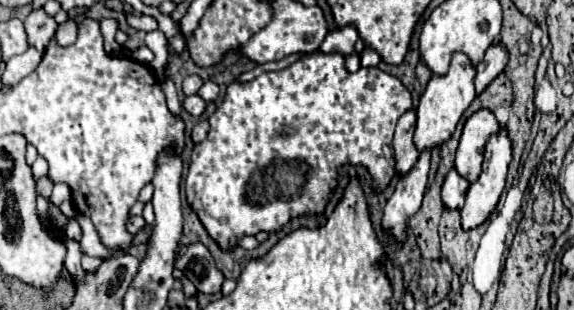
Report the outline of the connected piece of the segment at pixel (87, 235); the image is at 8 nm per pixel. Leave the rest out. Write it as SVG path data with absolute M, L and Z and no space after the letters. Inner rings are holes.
M77 214L76 219L82 227L82 239L81 239L81 252L83 254L89 254L89 256L99 256L99 258L109 258L113 254L113 250L107 250L103 248L95 228L89 218L83 216L83 214Z

